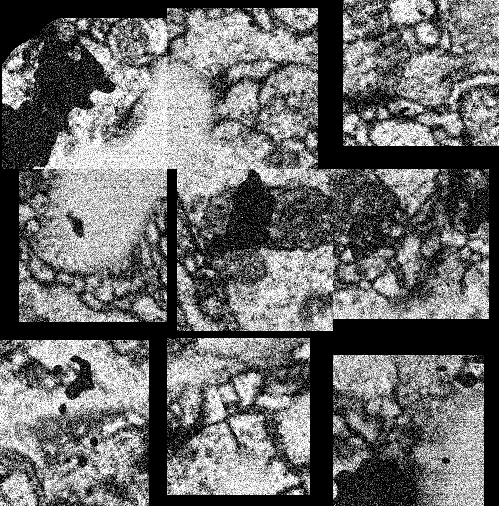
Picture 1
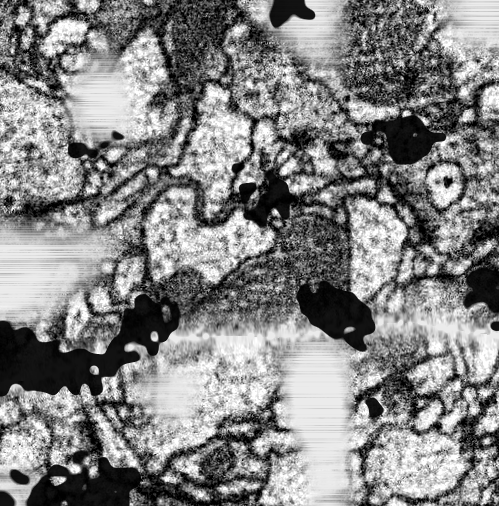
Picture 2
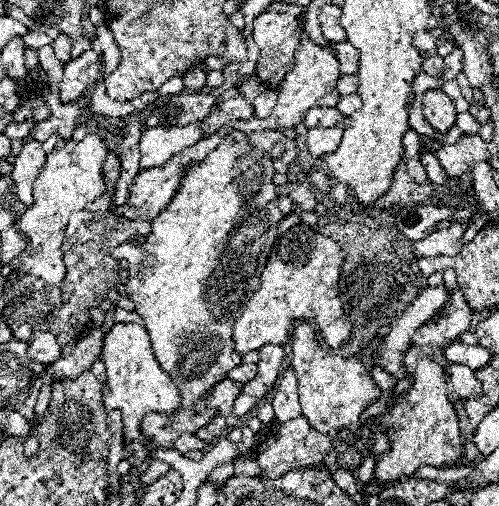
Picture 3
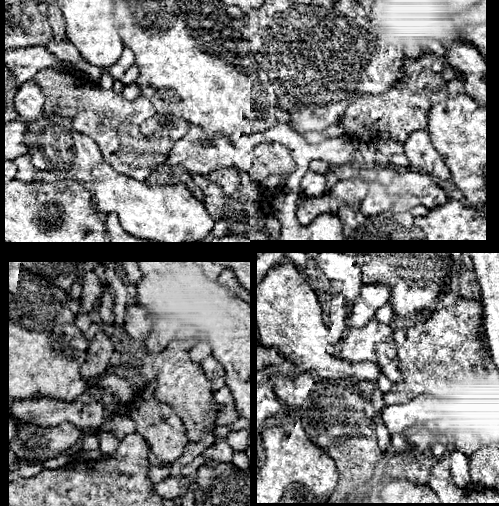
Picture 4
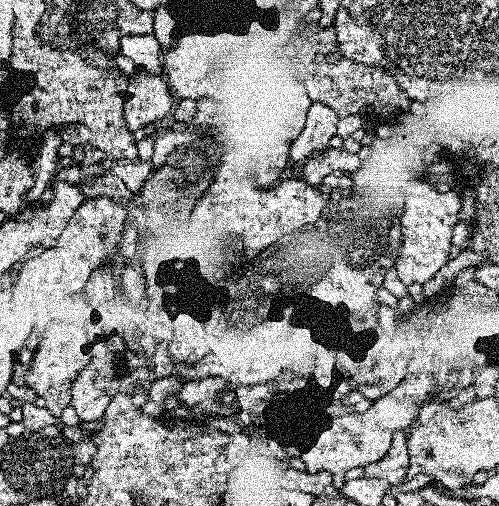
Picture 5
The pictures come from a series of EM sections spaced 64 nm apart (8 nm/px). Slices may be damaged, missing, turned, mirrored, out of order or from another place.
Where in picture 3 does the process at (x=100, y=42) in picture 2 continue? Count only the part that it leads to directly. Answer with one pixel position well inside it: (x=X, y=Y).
(x=468, y=386)

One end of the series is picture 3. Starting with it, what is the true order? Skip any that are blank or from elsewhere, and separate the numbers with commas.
3, 4, 5, 1, 2

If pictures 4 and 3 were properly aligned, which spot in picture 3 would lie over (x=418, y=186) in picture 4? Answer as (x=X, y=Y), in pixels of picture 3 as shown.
(x=263, y=375)

